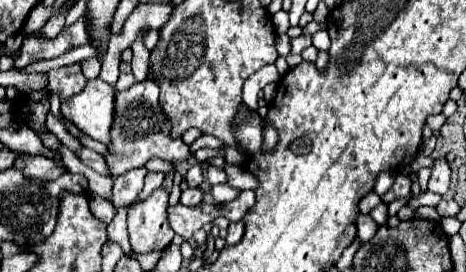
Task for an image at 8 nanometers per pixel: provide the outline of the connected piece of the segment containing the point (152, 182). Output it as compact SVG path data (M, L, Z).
M149 173L149 177L145 177L145 187L143 187L143 191L139 193L139 197L135 199L135 203L137 203L137 201L145 201L145 197L149 197L157 187L161 187L163 177L165 177L165 173Z

